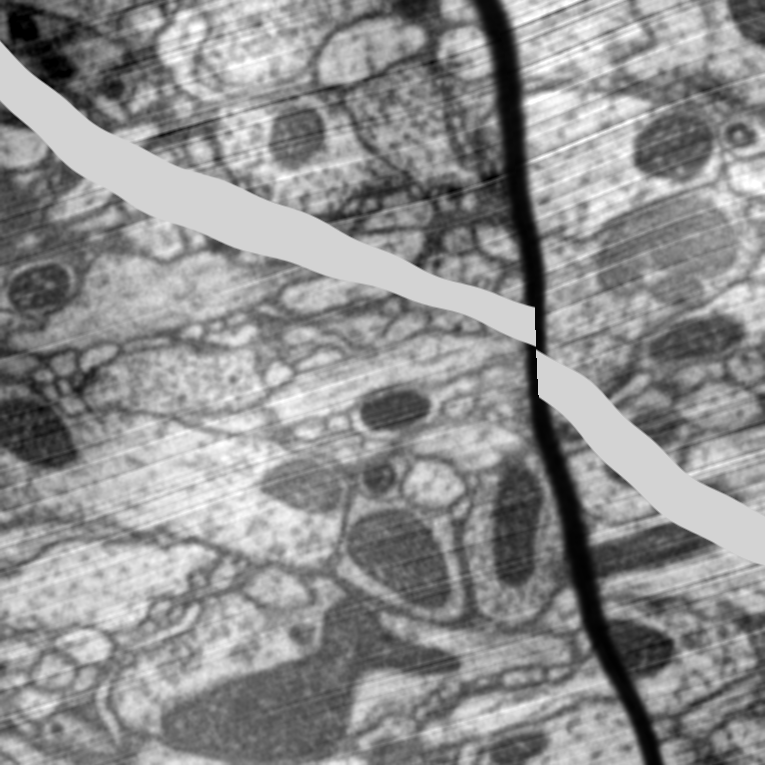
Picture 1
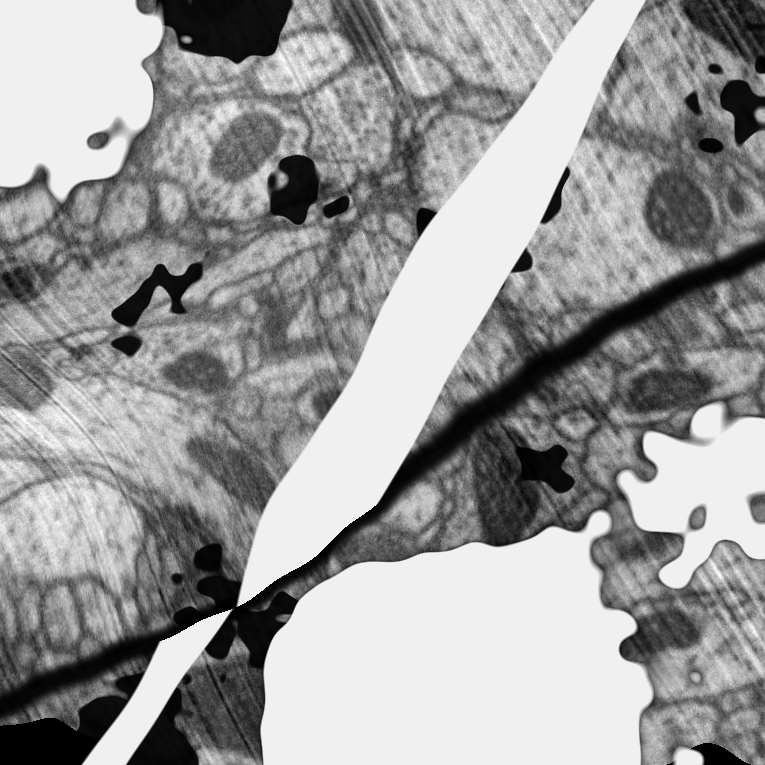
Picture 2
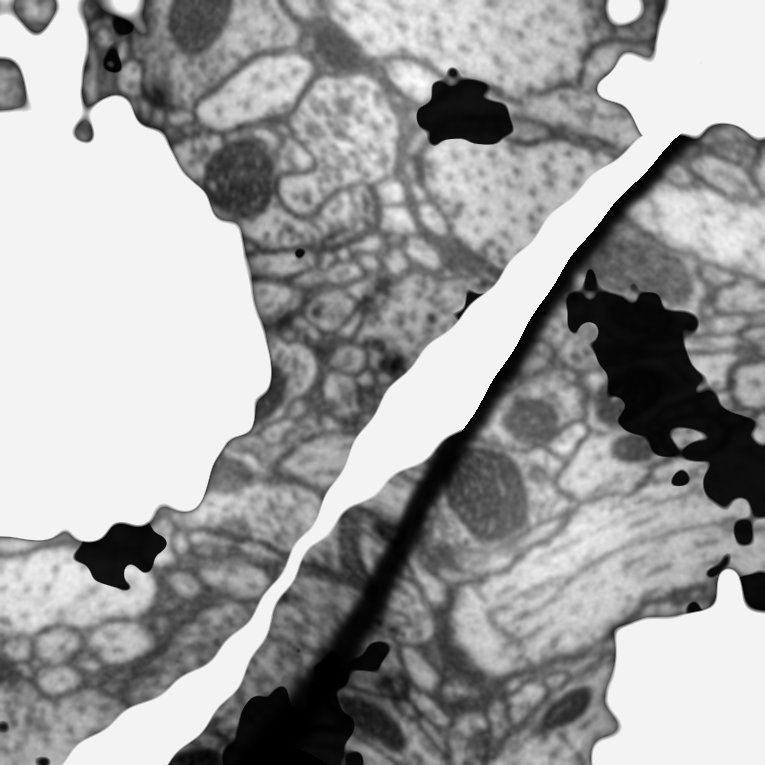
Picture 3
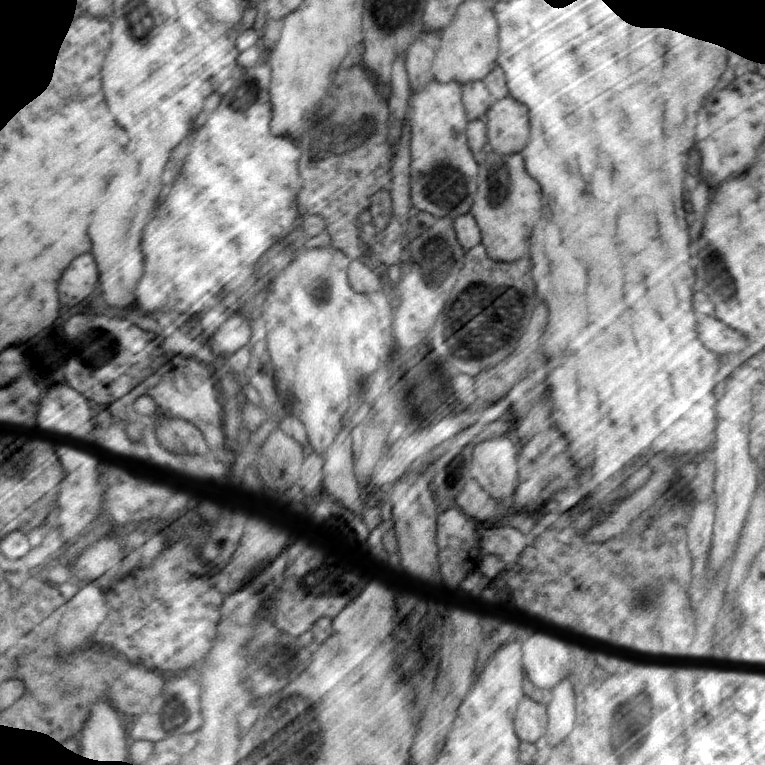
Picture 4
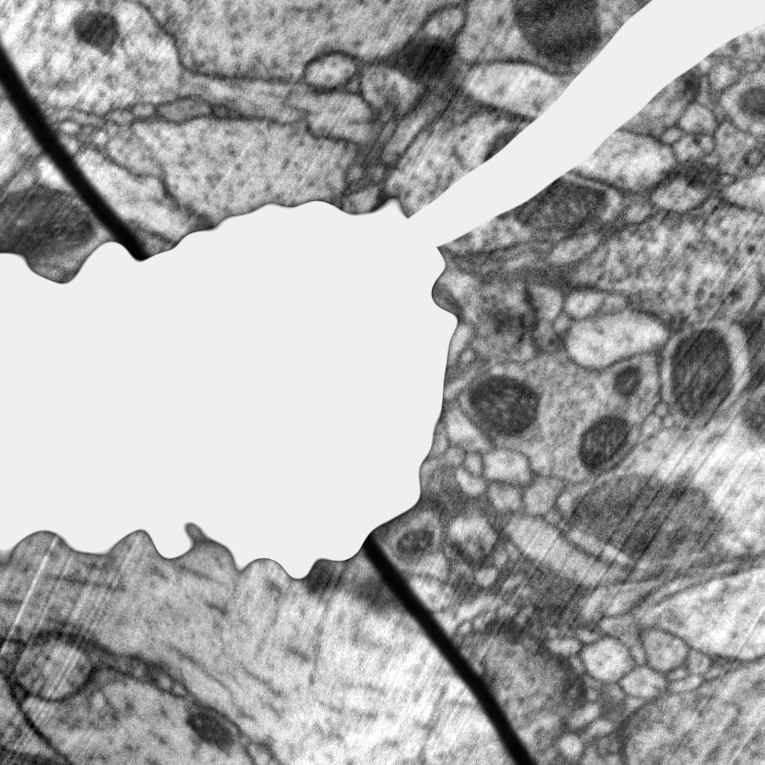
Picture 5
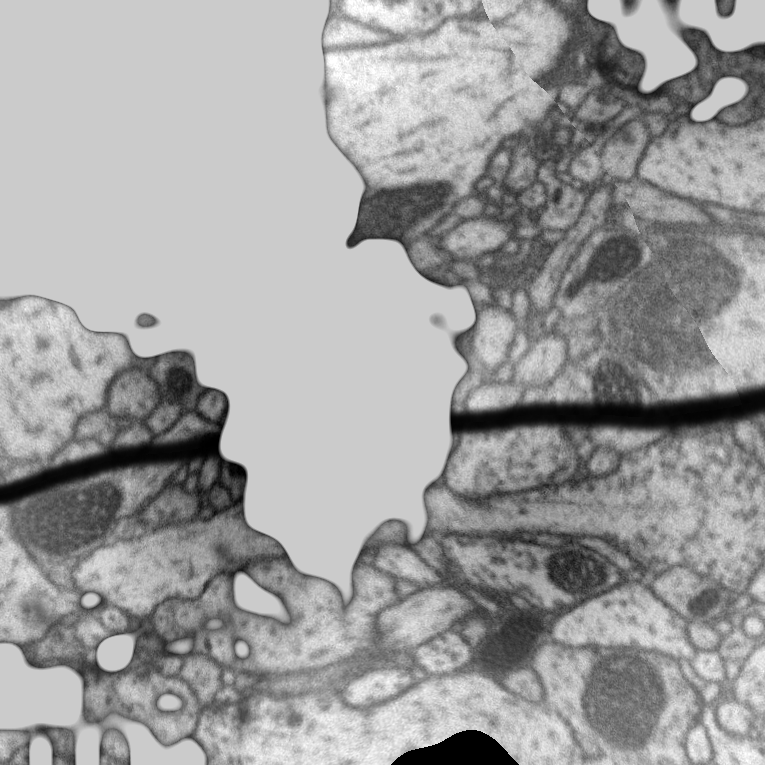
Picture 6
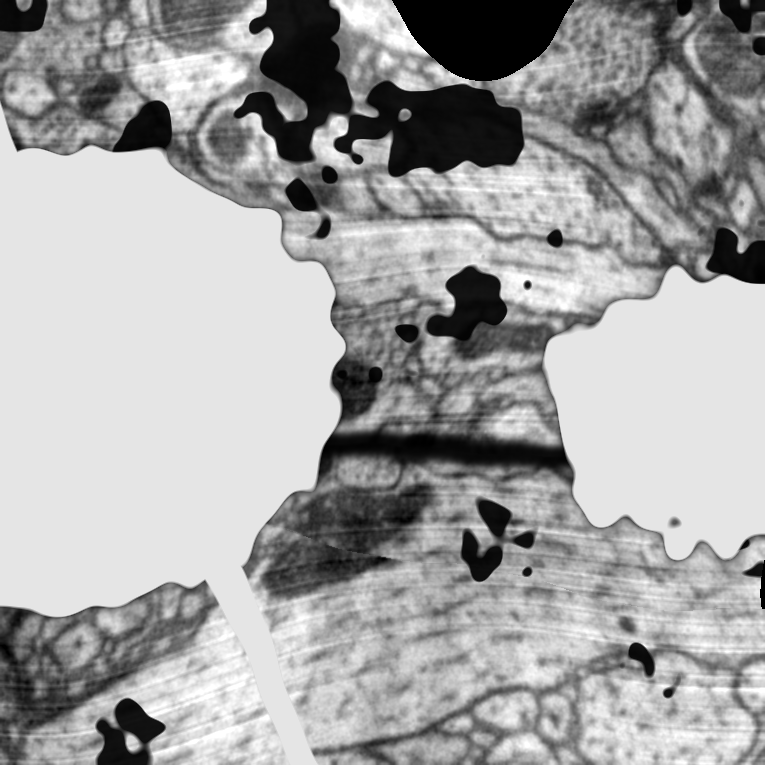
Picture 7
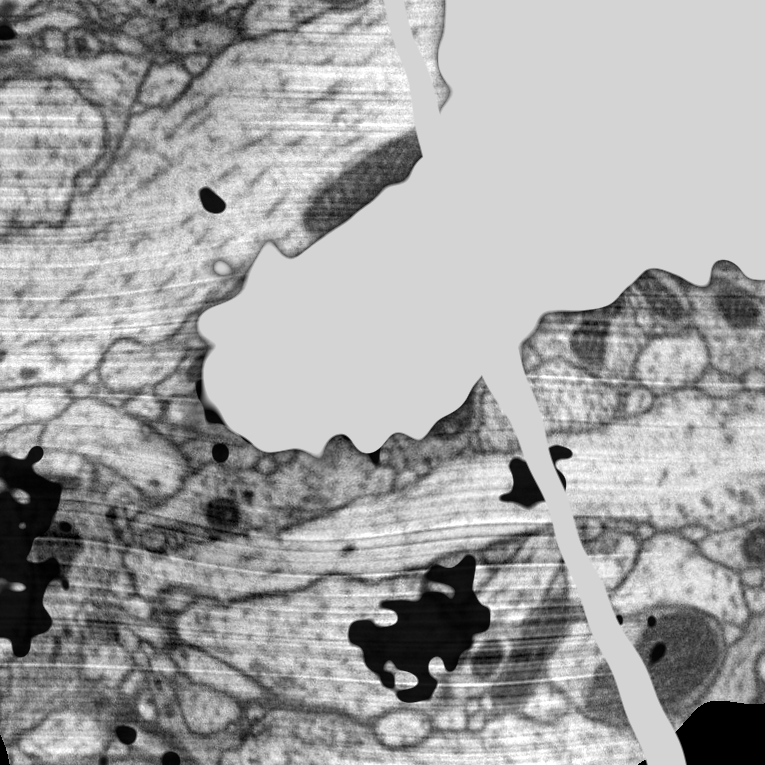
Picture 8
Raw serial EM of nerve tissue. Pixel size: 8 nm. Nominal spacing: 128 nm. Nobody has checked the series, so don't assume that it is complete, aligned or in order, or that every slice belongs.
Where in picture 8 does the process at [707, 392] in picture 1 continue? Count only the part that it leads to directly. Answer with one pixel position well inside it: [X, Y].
[128, 368]

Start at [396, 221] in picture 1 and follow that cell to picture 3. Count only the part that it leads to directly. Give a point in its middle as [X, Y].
[282, 265]

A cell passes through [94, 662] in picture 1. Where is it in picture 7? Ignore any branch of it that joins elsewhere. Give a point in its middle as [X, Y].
[121, 618]

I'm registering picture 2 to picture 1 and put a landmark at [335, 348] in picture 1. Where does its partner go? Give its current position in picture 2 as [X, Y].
[291, 303]

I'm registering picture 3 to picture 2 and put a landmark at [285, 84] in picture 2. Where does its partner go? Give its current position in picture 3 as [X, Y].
[272, 102]

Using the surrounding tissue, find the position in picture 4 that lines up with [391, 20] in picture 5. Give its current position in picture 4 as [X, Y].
[15, 331]

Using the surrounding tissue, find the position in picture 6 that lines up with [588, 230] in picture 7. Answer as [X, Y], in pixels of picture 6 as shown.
[225, 598]

